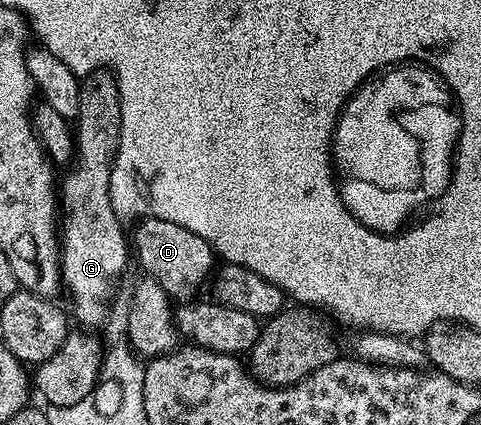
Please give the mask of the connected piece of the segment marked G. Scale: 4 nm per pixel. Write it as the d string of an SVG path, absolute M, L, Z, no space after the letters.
M99 69L85 76L79 89L79 109L76 118L76 130L73 141L76 146L76 158L70 172L60 179L60 262L62 264L62 287L70 294L74 302L73 318L79 319L86 329L98 329L107 322L108 308L115 298L114 290L126 271L126 258L131 258L128 235L122 232L122 223L118 220L116 205L110 200L110 181L114 170L114 158L118 156L120 145L120 101L118 100L118 82L109 70Z

